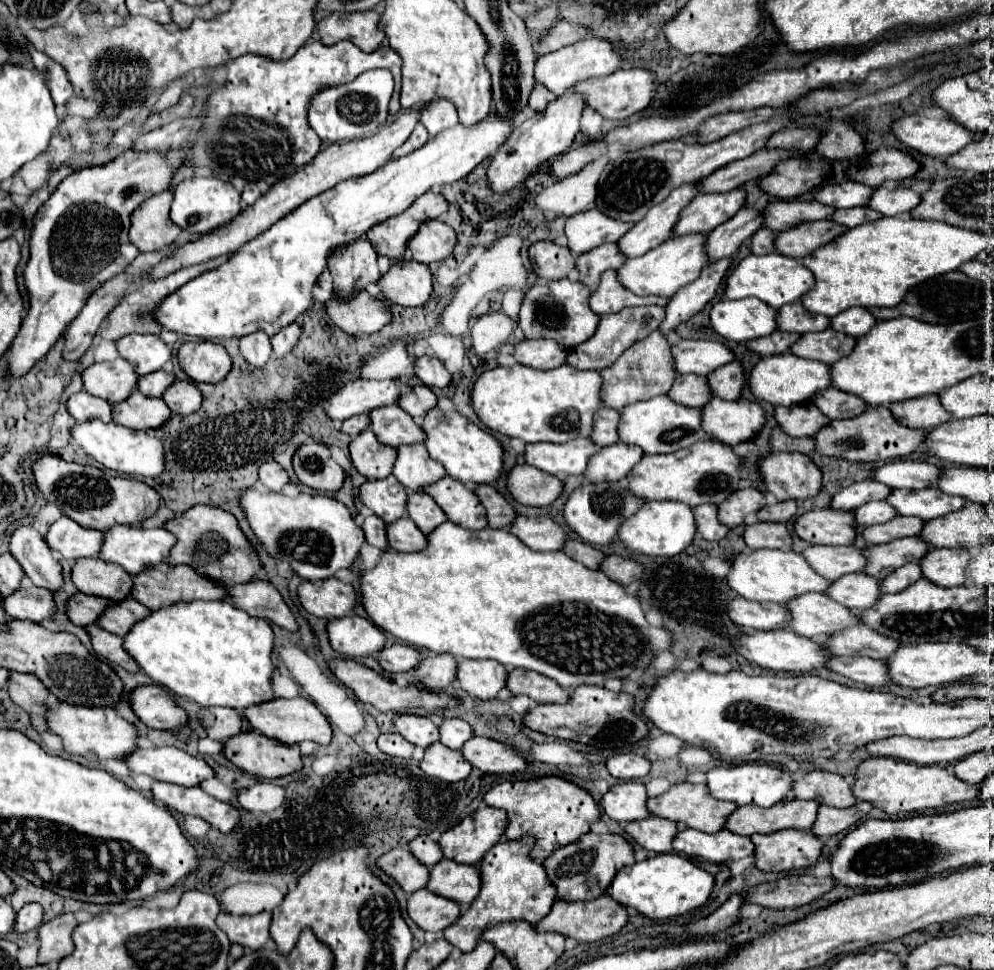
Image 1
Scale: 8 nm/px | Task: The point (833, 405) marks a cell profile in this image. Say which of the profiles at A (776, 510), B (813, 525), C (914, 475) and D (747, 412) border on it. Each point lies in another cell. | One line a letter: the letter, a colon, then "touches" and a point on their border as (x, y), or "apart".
A: apart
B: apart
C: apart
D: apart

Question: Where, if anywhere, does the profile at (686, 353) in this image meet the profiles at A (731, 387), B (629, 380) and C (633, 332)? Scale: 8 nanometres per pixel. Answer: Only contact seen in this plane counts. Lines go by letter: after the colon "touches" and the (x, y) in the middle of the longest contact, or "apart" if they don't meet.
A: touches (720, 366)
B: touches (673, 359)
C: apart

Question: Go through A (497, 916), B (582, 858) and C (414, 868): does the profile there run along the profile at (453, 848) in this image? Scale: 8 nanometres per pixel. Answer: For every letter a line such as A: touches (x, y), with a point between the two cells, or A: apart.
A: touches (488, 850)
B: apart
C: apart

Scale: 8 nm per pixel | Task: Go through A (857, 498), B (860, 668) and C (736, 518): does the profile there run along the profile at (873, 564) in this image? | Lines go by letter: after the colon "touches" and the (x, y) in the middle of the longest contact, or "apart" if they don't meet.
A: apart
B: apart
C: apart

